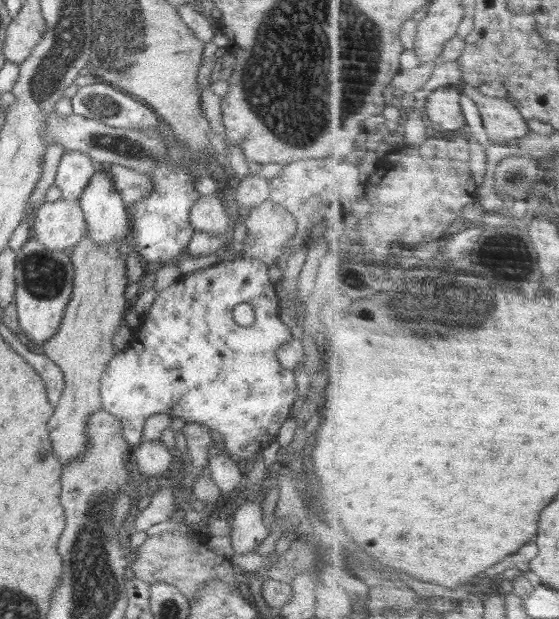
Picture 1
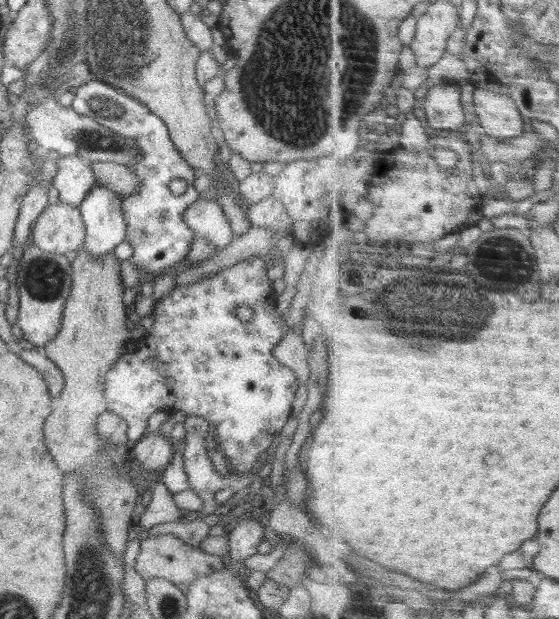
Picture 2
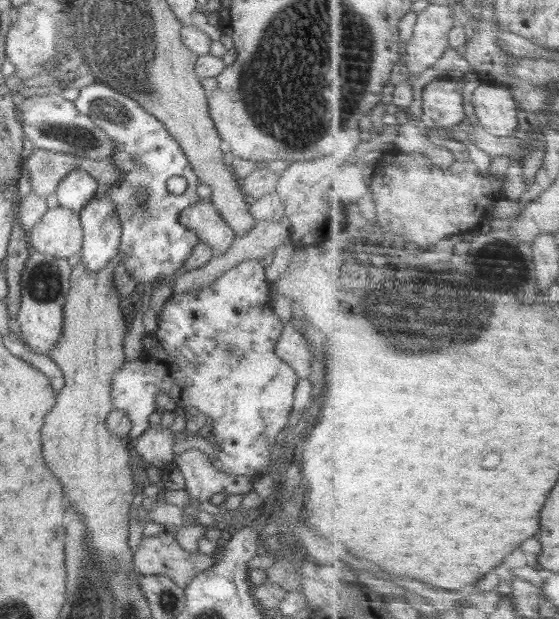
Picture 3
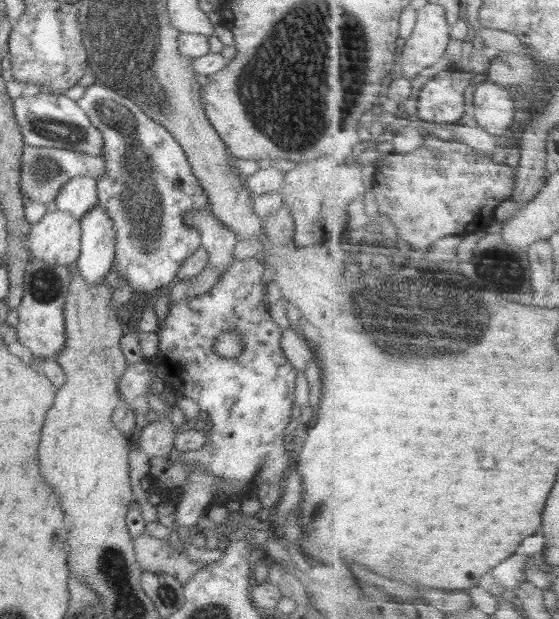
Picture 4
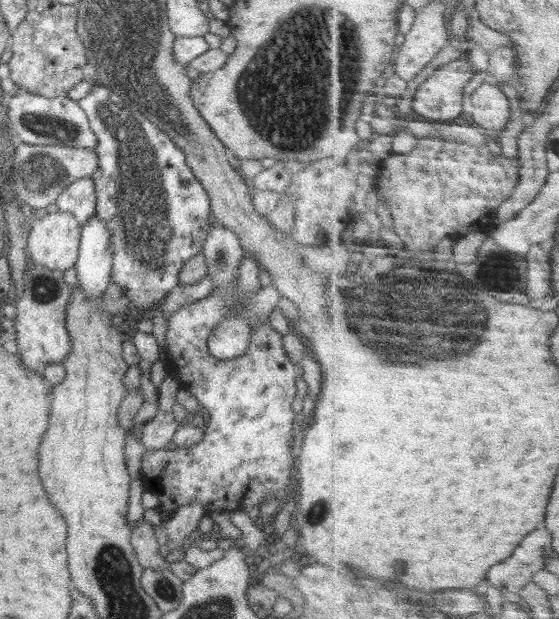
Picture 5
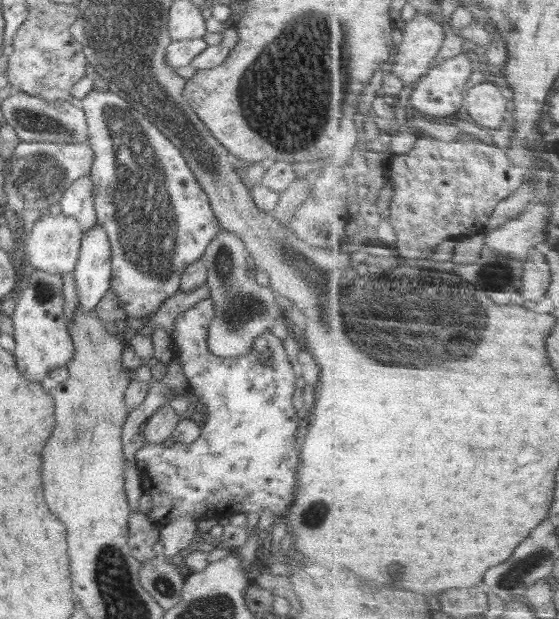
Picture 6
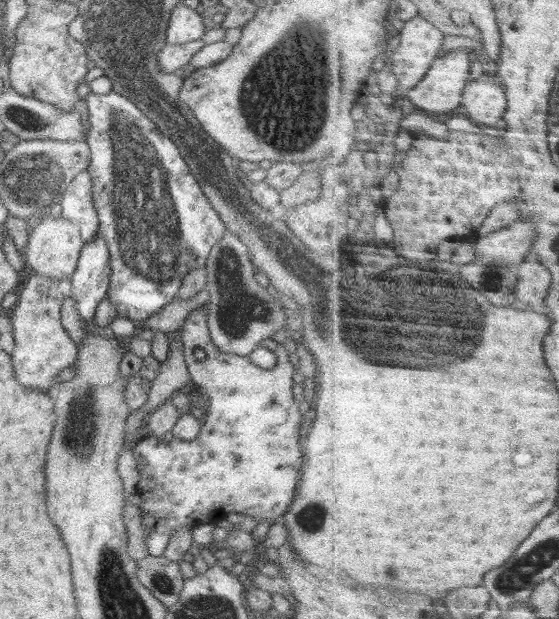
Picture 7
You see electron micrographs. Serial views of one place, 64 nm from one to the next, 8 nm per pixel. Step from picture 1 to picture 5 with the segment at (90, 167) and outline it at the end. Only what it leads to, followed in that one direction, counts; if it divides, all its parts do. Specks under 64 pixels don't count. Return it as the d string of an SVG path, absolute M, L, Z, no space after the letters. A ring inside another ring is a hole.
M91 177L78 179L57 199L59 212L68 212L81 227L95 215L95 186Z

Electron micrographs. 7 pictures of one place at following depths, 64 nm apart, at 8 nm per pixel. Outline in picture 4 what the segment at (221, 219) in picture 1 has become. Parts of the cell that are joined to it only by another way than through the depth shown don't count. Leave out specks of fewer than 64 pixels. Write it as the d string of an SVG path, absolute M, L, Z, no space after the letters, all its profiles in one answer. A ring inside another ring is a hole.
M188 210L184 214L184 224L194 227L201 236L201 247L208 252L208 265L219 272L221 277L235 261L234 252L236 252L237 236L230 228L227 228L218 222L211 214L210 210Z

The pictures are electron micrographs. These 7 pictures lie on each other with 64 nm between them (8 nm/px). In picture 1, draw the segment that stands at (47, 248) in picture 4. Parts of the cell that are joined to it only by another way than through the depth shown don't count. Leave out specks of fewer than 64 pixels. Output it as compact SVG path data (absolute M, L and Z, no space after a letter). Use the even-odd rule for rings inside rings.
M59 199L46 202L36 210L34 234L48 250L71 251L87 233L87 225L79 202Z

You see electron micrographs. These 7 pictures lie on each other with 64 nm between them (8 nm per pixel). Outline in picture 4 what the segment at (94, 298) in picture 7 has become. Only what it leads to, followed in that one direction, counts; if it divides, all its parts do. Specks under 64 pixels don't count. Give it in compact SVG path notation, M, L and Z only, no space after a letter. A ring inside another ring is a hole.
M96 205L79 220L81 225L80 257L76 266L85 281L93 287L104 281L115 262L116 232L104 208Z

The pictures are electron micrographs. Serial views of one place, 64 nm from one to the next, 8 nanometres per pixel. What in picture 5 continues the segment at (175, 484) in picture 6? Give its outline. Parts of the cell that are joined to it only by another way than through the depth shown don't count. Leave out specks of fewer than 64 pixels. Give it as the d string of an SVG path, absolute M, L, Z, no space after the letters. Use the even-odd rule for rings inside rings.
M249 256L240 262L240 267L237 270L237 279L235 280L237 287L235 288L235 293L233 295L225 295L224 293L214 289L213 293L209 294L206 298L191 302L190 304L185 304L182 306L182 308L180 308L180 310L176 310L176 312L174 312L174 314L168 318L166 346L169 355L163 362L167 368L167 374L170 377L173 376L173 378L180 380L179 386L183 387L184 390L188 390L188 394L193 394L197 398L200 410L204 412L207 417L207 423L204 427L203 439L194 446L177 446L177 449L172 451L169 451L167 448L164 450L145 450L145 453L143 454L141 480L144 482L144 486L147 490L150 490L152 494L156 494L156 496L158 496L159 505L150 515L154 520L156 520L156 517L161 512L172 511L173 514L175 514L175 512L181 506L187 505L192 501L200 503L205 508L206 514L211 514L212 511L232 512L240 509L245 510L245 507L247 506L259 506L266 496L272 496L272 498L279 500L280 508L280 506L288 500L291 488L296 485L295 453L297 447L290 447L290 440L292 440L292 436L299 436L300 434L300 430L298 428L292 427L292 422L297 415L294 413L294 411L292 411L291 407L291 404L298 400L298 396L300 394L300 389L295 386L295 378L298 373L298 367L288 358L288 355L285 353L281 335L276 332L274 328L272 328L271 324L264 322L264 324L260 324L260 326L258 326L258 328L252 332L249 340L249 347L245 350L245 353L230 360L222 360L212 356L207 345L208 337L212 335L212 331L216 329L216 325L220 324L222 318L229 316L229 310L233 310L235 304L241 304L241 300L245 300L249 294L256 292L260 288L258 280L258 272L260 269L259 264L253 259L253 257Z

